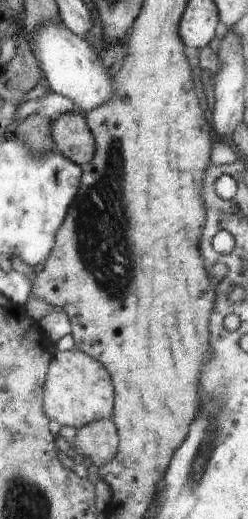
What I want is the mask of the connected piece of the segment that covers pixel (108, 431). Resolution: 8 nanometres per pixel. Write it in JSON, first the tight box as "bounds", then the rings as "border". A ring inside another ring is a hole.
{"bounds":[72,419,118,469],"border":[[[101,419],[78,428],[72,448],[76,451],[77,459],[97,469],[113,460],[118,451],[118,442],[114,421]]]}

